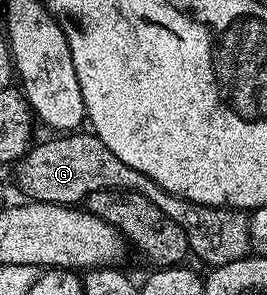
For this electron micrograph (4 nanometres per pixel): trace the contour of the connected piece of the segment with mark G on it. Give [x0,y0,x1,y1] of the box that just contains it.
[17,133,251,268]

